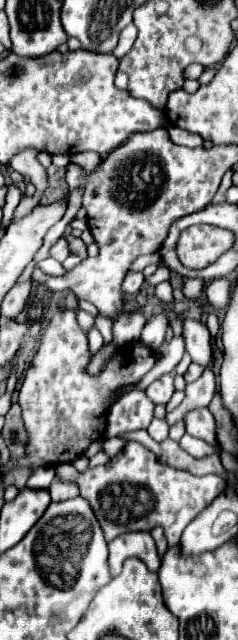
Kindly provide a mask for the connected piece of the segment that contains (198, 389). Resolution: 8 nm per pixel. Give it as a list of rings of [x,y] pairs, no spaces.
[[[205,369],[203,375],[195,381],[195,383],[189,383],[187,389],[185,389],[185,399],[183,403],[167,413],[167,423],[169,425],[175,425],[177,421],[183,421],[185,415],[193,409],[201,409],[201,407],[207,407],[213,399],[213,389],[215,389],[215,379],[213,379],[213,371],[211,369]]]

